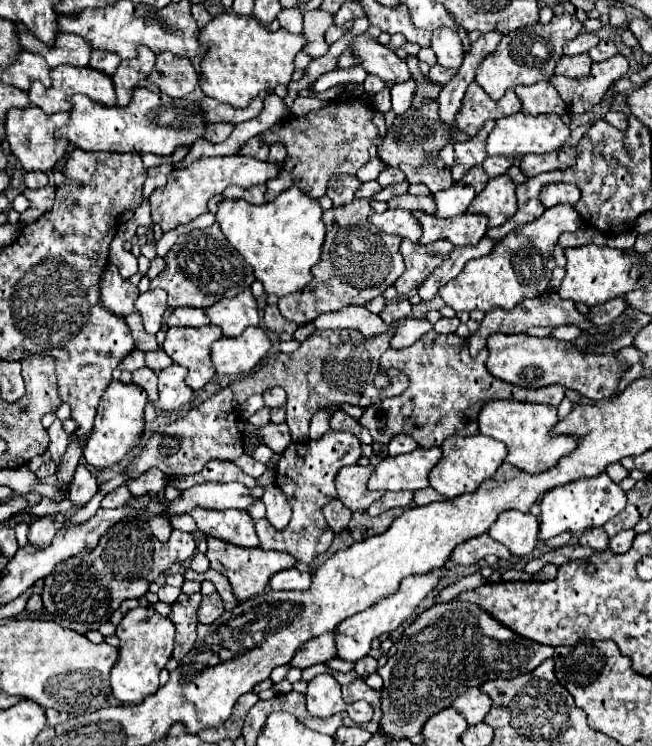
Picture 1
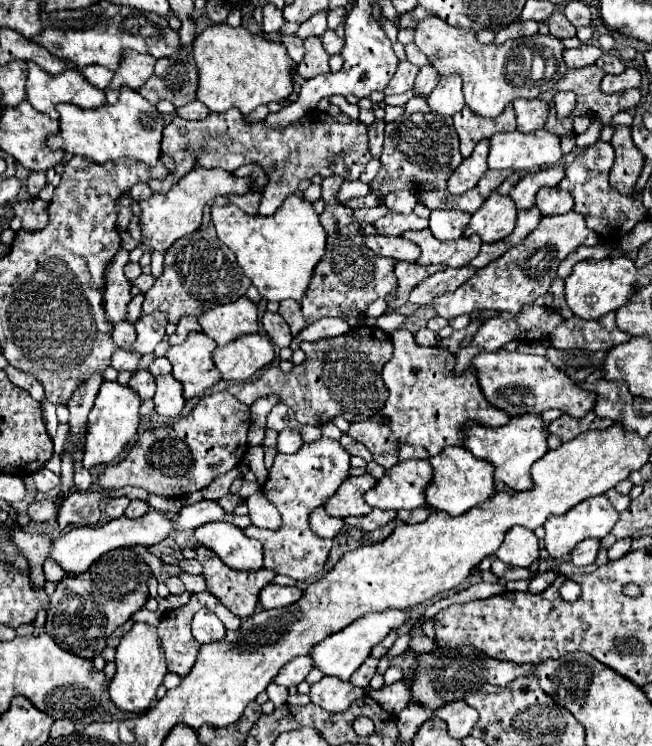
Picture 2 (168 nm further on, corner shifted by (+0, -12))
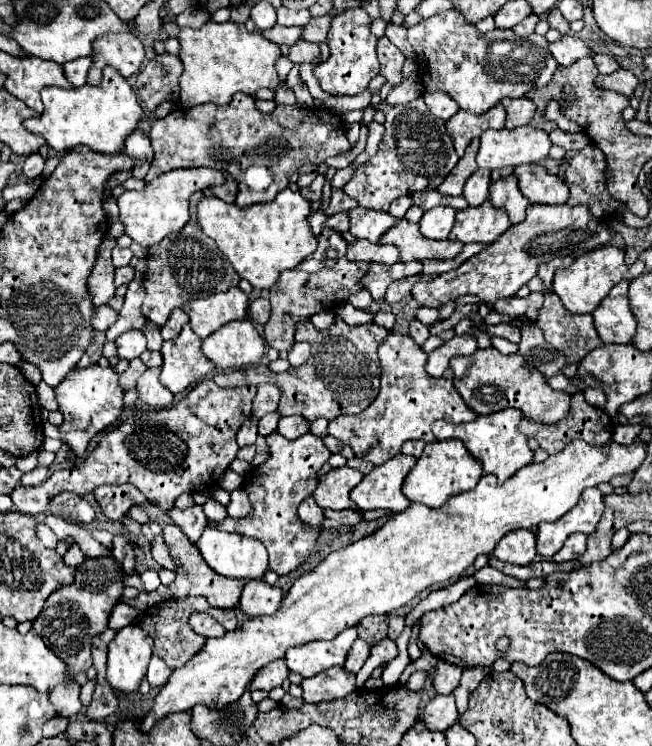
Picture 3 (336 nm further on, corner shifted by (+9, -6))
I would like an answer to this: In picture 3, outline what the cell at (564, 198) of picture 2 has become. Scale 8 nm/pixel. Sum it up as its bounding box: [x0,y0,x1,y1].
[513,166,569,204]

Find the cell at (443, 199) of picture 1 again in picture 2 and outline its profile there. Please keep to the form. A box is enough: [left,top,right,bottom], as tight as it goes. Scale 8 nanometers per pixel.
[430,210,470,240]

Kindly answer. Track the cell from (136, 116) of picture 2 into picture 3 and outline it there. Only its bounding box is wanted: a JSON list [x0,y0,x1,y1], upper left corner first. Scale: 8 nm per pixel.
[23,66,143,154]

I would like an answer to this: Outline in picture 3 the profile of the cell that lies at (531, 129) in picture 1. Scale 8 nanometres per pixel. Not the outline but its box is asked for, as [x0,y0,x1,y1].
[477,126,551,168]

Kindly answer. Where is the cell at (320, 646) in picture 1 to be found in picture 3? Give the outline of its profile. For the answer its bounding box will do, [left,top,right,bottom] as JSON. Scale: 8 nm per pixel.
[249,660,289,690]

